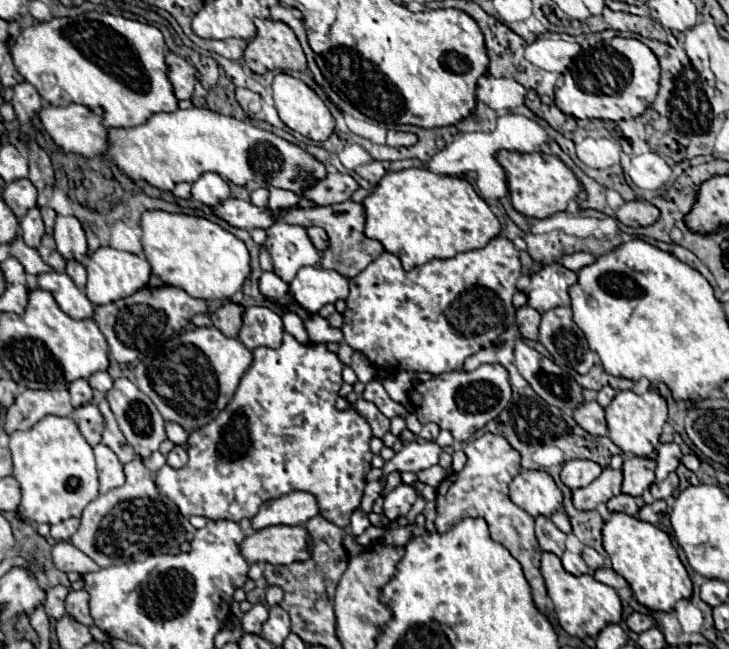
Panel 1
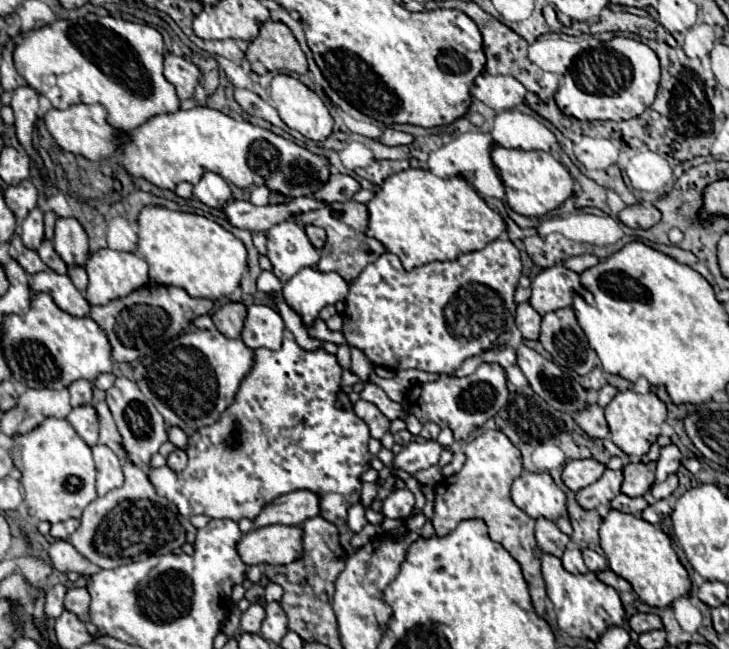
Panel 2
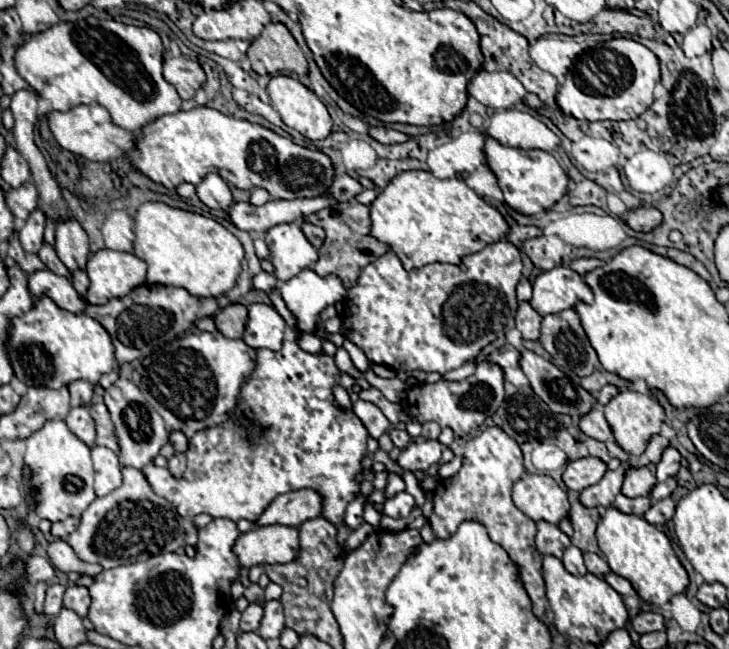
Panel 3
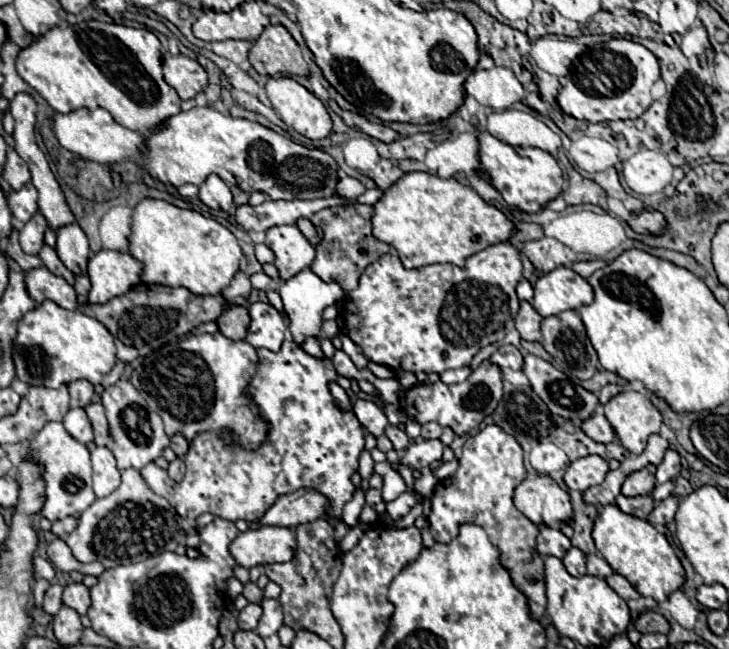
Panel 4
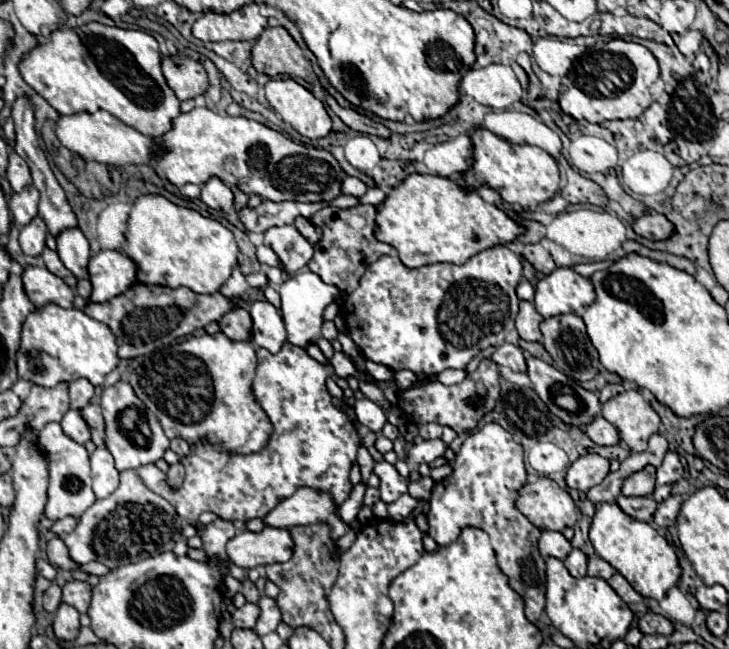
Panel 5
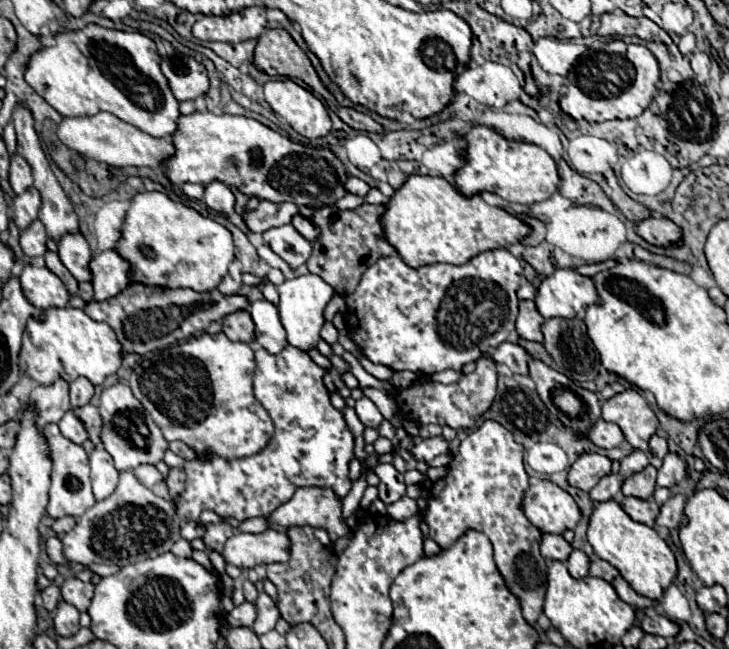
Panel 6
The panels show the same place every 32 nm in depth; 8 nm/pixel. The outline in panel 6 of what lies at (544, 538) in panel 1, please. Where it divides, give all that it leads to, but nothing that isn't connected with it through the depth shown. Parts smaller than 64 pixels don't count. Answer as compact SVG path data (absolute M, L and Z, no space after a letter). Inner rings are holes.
M542 534L542 542L540 542L540 552L546 560L560 560L564 562L570 552L572 546L564 540L564 536L552 536L552 534Z

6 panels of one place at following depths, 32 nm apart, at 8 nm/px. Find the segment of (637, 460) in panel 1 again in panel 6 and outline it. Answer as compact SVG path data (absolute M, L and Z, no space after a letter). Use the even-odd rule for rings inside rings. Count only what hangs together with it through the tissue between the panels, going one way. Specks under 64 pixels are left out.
M644 468L644 472L636 472L636 476L630 476L622 484L624 496L636 496L636 498L650 498L656 488L656 468Z

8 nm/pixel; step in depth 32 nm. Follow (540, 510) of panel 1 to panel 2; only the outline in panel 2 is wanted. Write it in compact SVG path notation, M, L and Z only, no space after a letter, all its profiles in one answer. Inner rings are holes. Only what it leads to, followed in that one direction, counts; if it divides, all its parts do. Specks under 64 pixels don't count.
M524 470L512 482L512 500L532 518L544 516L554 520L566 514L566 496L548 472Z

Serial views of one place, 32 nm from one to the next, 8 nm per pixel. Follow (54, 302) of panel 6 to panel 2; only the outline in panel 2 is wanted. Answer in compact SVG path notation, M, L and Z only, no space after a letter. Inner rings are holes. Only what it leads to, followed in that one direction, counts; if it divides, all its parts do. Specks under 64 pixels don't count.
M52 270L38 272L38 274L34 274L32 290L48 292L54 298L54 302L70 316L88 316L88 312L90 312L88 300L84 298L84 294L80 290L76 290L76 286L72 284L72 280L66 274L56 274Z

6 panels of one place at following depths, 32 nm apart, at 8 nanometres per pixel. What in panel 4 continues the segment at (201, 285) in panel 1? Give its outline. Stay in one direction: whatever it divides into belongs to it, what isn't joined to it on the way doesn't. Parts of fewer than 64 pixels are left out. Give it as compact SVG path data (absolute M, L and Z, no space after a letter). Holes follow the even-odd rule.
M142 200L134 210L144 210L144 284L184 286L196 296L216 296L230 286L240 270L242 248L236 236L212 218L176 208L164 200Z

